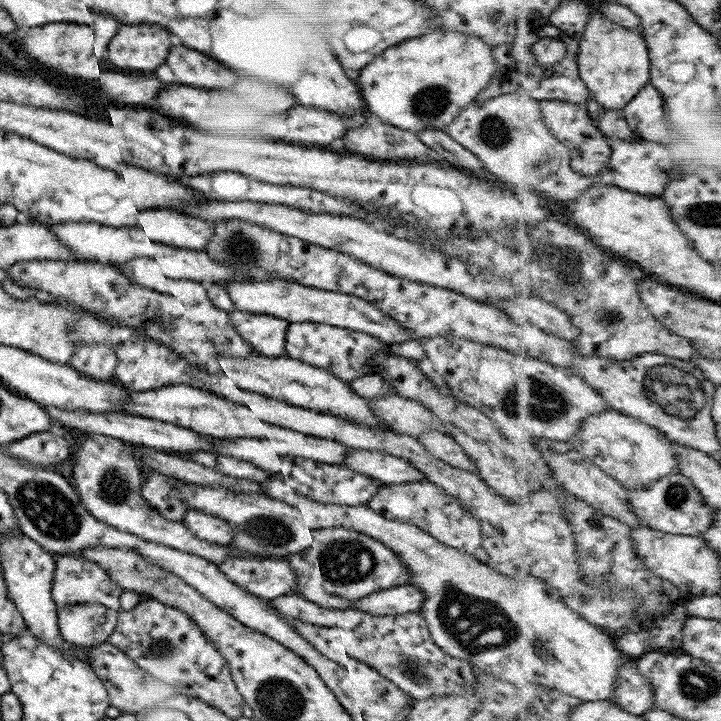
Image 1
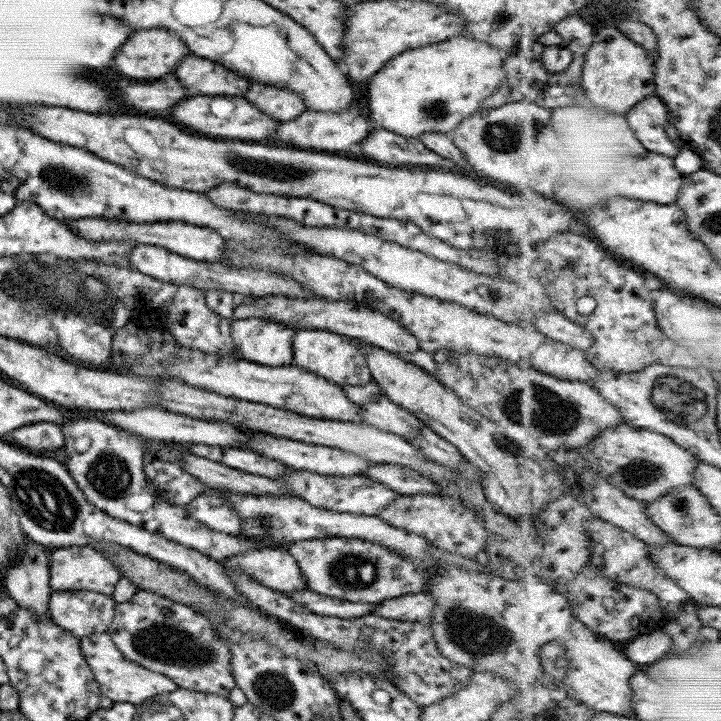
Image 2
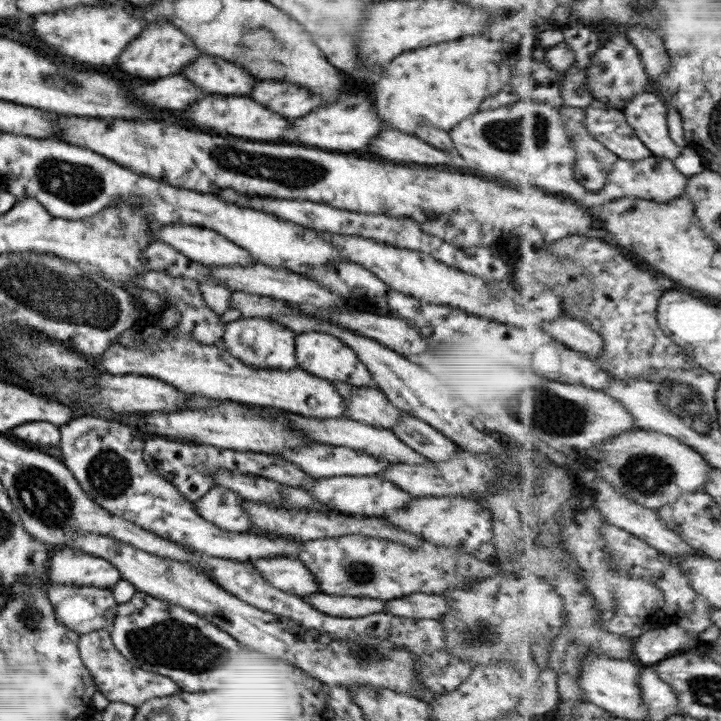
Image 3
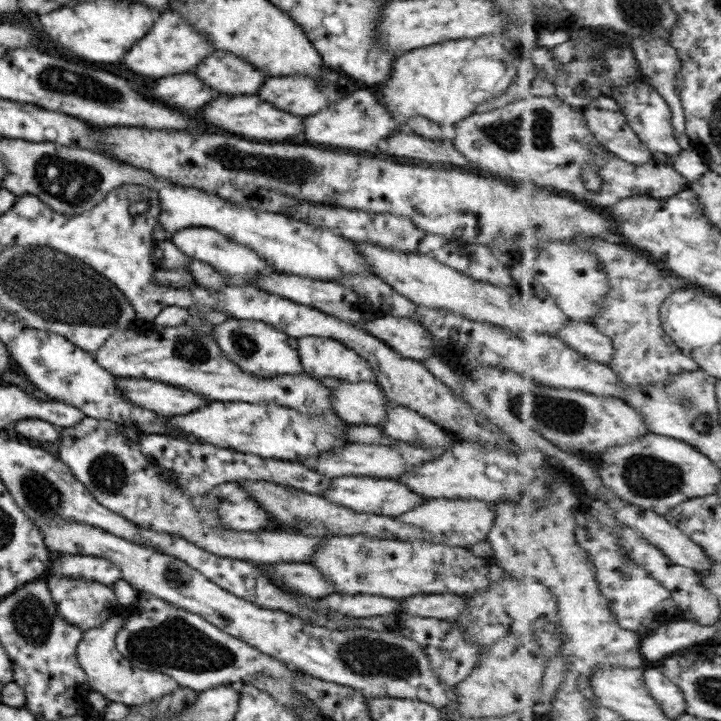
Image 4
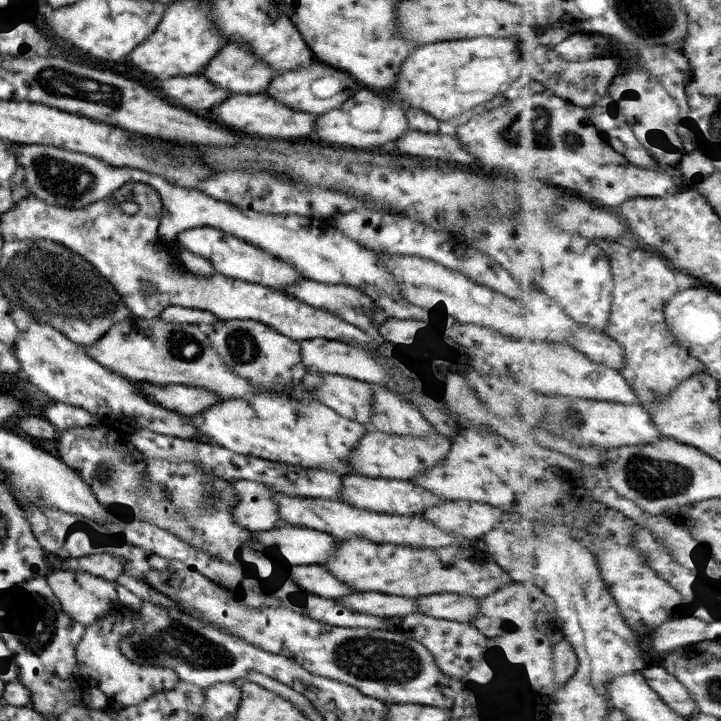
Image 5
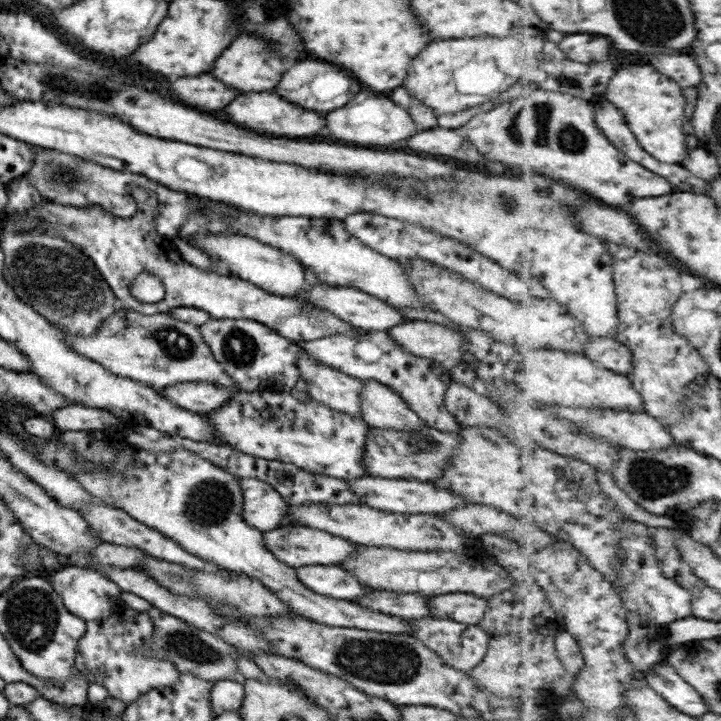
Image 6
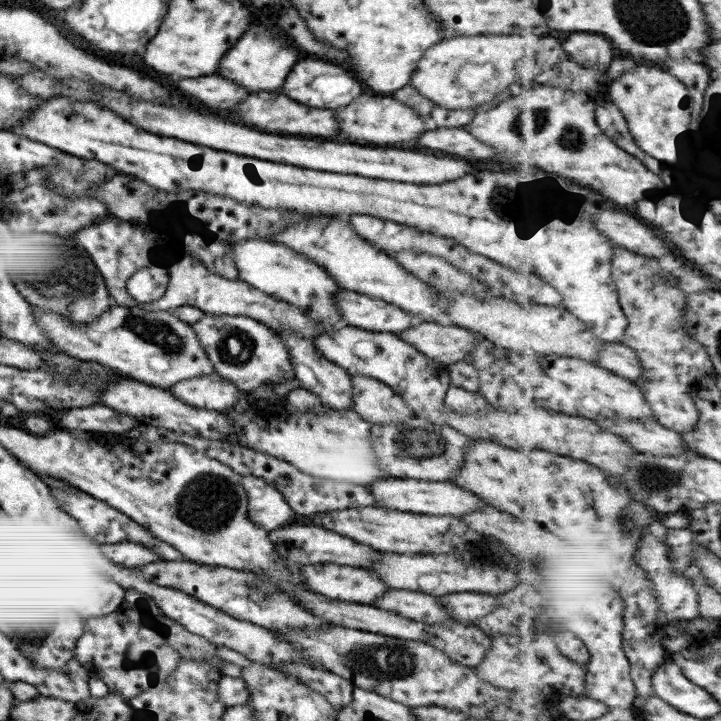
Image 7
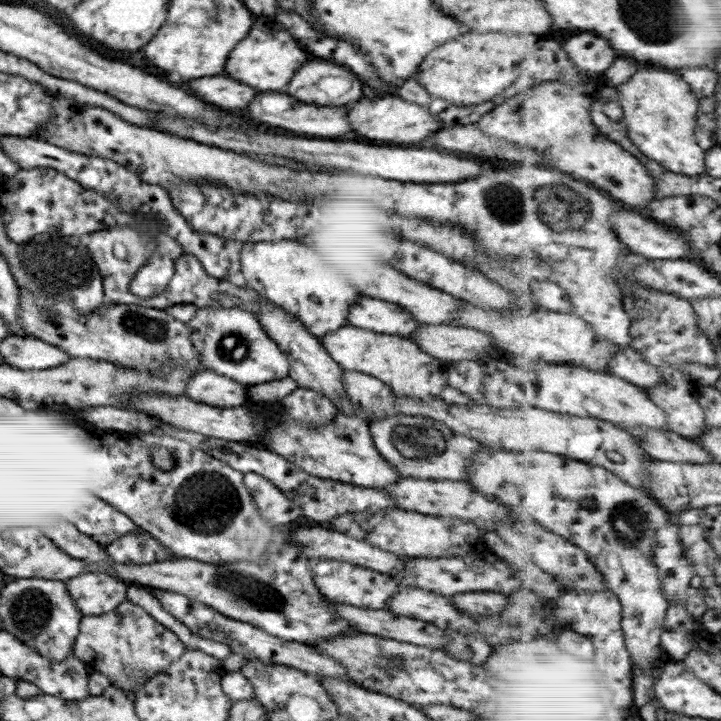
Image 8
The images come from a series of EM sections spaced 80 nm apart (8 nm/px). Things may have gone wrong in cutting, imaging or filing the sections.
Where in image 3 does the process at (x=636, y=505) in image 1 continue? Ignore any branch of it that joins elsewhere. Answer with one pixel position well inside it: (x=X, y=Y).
(x=703, y=524)

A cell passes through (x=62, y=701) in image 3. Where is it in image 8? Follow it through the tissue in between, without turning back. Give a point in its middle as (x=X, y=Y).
(x=37, y=611)

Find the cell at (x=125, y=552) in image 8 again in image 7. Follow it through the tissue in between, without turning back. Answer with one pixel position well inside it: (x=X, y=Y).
(x=125, y=554)

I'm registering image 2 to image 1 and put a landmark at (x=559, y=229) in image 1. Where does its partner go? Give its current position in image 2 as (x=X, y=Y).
(x=562, y=238)

